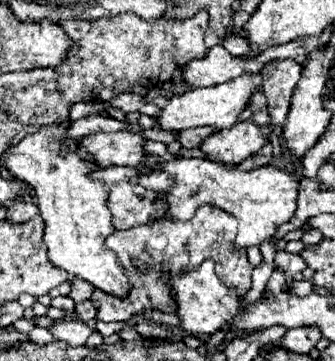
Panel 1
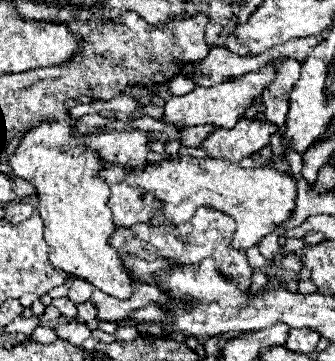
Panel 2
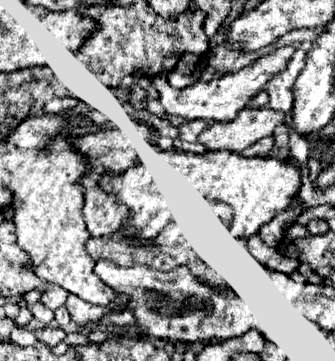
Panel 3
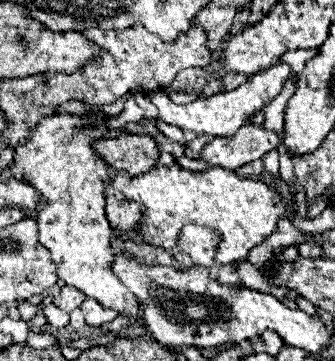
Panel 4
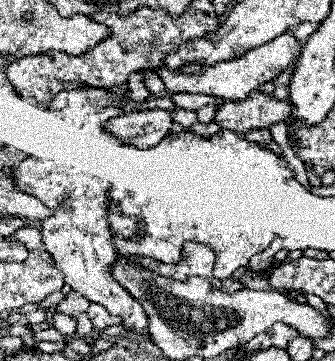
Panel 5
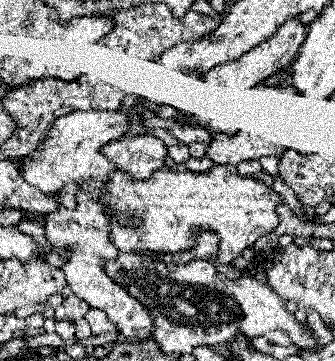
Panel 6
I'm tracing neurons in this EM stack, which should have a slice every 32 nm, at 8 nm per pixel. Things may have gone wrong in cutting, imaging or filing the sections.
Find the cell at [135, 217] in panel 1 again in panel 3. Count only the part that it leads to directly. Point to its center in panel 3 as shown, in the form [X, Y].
[104, 217]

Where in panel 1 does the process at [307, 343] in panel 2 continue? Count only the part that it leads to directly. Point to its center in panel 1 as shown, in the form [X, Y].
[304, 340]

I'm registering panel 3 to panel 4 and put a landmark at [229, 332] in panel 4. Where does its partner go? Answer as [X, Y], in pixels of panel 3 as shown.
[216, 327]

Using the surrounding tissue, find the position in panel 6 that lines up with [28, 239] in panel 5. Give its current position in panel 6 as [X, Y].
[30, 233]

